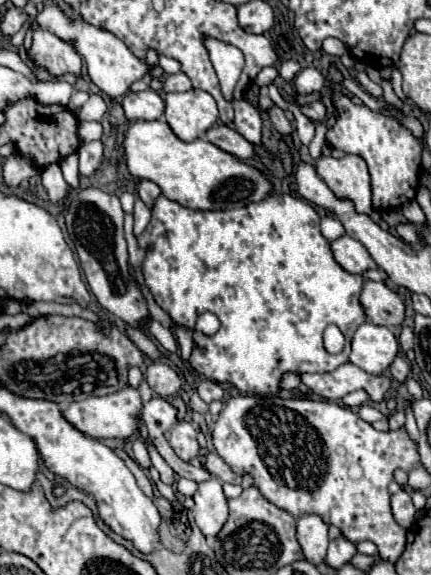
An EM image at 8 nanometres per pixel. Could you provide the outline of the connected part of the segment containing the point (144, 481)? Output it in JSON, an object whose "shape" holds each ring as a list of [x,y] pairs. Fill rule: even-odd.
{"shape":[[[115,450],[123,460],[125,460],[125,464],[129,466],[129,470],[133,472],[133,476],[137,478],[137,484],[139,484],[139,488],[143,490],[143,494],[147,494],[149,498],[153,498],[153,482],[151,482],[151,478],[147,476],[147,472],[135,462],[135,460],[131,460],[123,450]]]}

